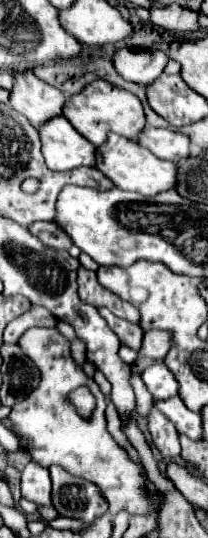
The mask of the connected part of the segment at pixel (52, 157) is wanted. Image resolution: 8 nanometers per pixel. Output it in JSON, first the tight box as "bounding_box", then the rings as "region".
{"bounding_box":[37,115,95,171],"region":[[[63,115],[51,117],[37,127],[41,137],[41,153],[51,171],[67,171],[81,165],[95,167],[95,145],[71,129]]]}

